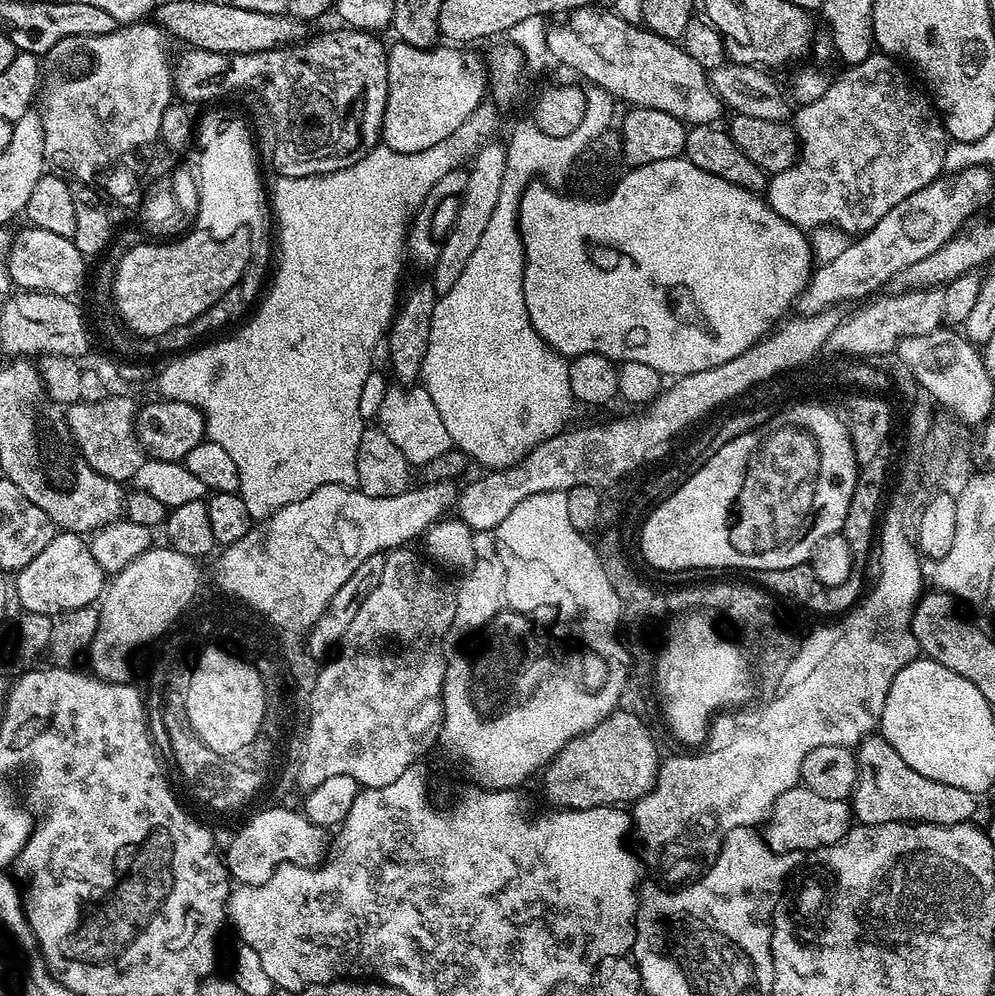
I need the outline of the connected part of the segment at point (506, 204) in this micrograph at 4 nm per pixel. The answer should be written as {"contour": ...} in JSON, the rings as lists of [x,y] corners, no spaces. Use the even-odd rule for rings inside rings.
{"contour":[[[512,190],[498,194],[490,226],[482,234],[462,278],[435,301],[428,353],[424,359],[423,387],[428,389],[452,443],[488,470],[510,468],[545,440],[565,431],[574,397],[570,390],[569,361],[549,348],[532,324],[526,306],[526,257],[518,227],[518,196]]]}

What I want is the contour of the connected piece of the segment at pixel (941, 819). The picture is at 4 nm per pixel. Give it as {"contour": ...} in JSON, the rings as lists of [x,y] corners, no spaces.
{"contour":[[[873,734],[867,740],[860,741],[855,749],[856,761],[860,766],[869,764],[872,767],[872,781],[861,779],[850,793],[850,812],[857,816],[860,824],[941,824],[942,826],[954,826],[955,824],[967,824],[973,819],[976,812],[977,797],[966,790],[958,790],[958,786],[946,786],[946,782],[934,782],[922,774],[918,774],[890,746],[883,735]]]}

